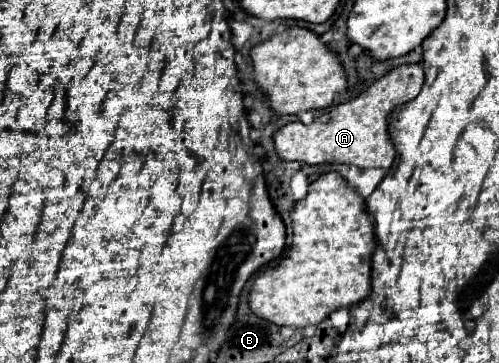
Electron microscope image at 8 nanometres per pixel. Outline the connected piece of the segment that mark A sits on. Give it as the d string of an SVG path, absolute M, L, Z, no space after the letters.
M403 64L373 82L357 98L347 100L333 110L315 118L309 126L303 122L289 122L273 134L277 156L285 162L305 162L305 164L347 164L365 168L383 168L389 170L395 160L395 146L387 134L387 114L409 100L413 100L423 86L423 68L421 64Z

